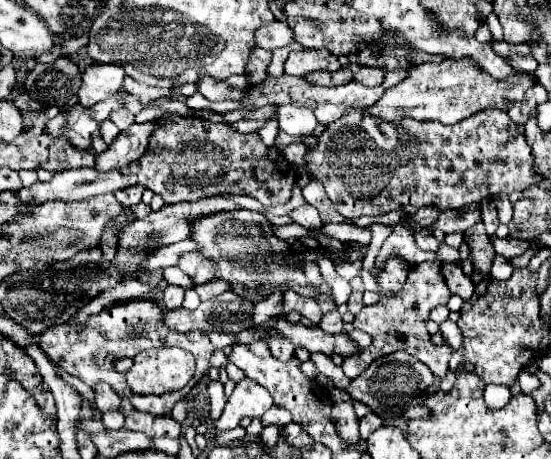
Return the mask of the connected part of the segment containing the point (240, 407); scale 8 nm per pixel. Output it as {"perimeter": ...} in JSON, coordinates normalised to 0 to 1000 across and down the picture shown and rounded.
{"perimeter":[[[441,826],[416,861],[405,904],[390,922],[390,939],[426,935],[441,908],[452,908],[452,913],[474,908],[492,882],[495,882],[495,869],[481,843],[474,843],[456,826]]]}

